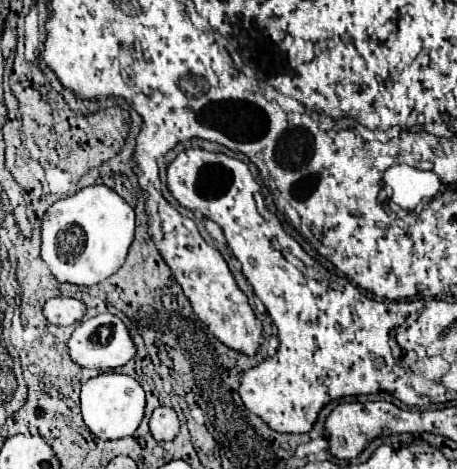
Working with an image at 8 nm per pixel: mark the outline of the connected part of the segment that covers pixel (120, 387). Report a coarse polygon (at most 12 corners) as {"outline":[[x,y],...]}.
{"outline":[[101,372],[81,388],[87,428],[101,440],[131,436],[145,392],[127,374]]}

